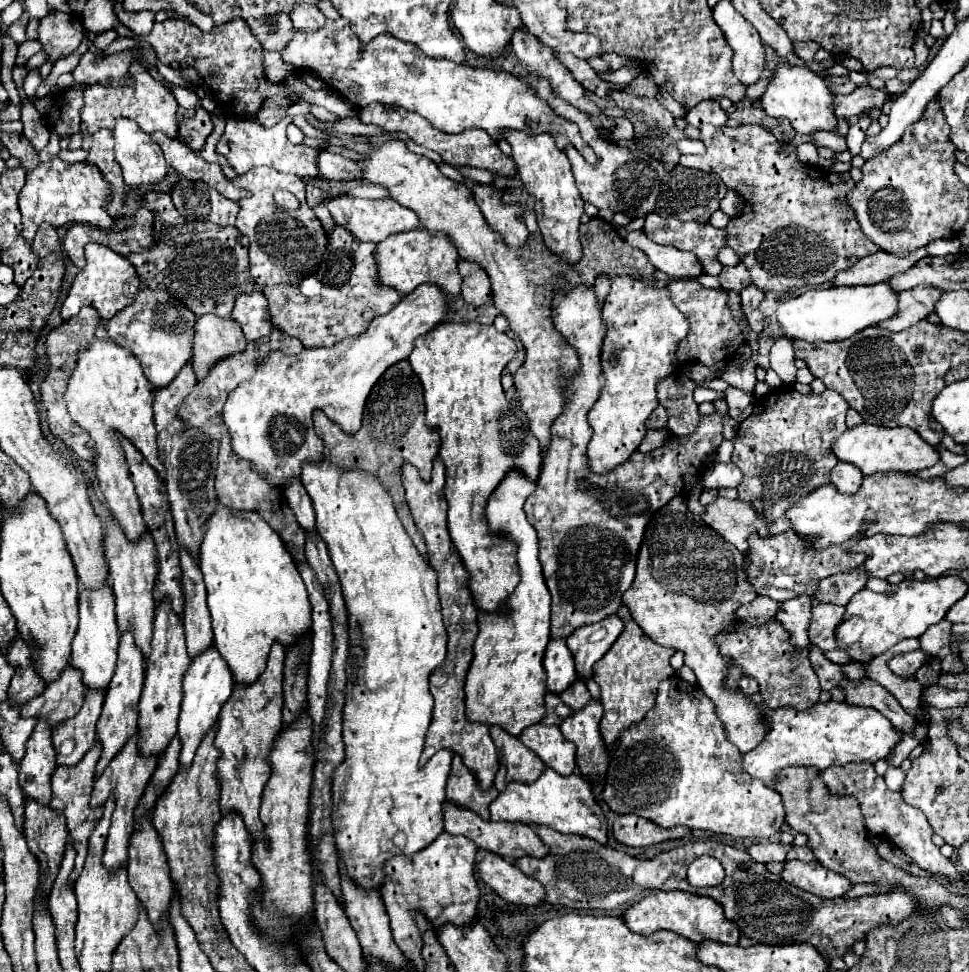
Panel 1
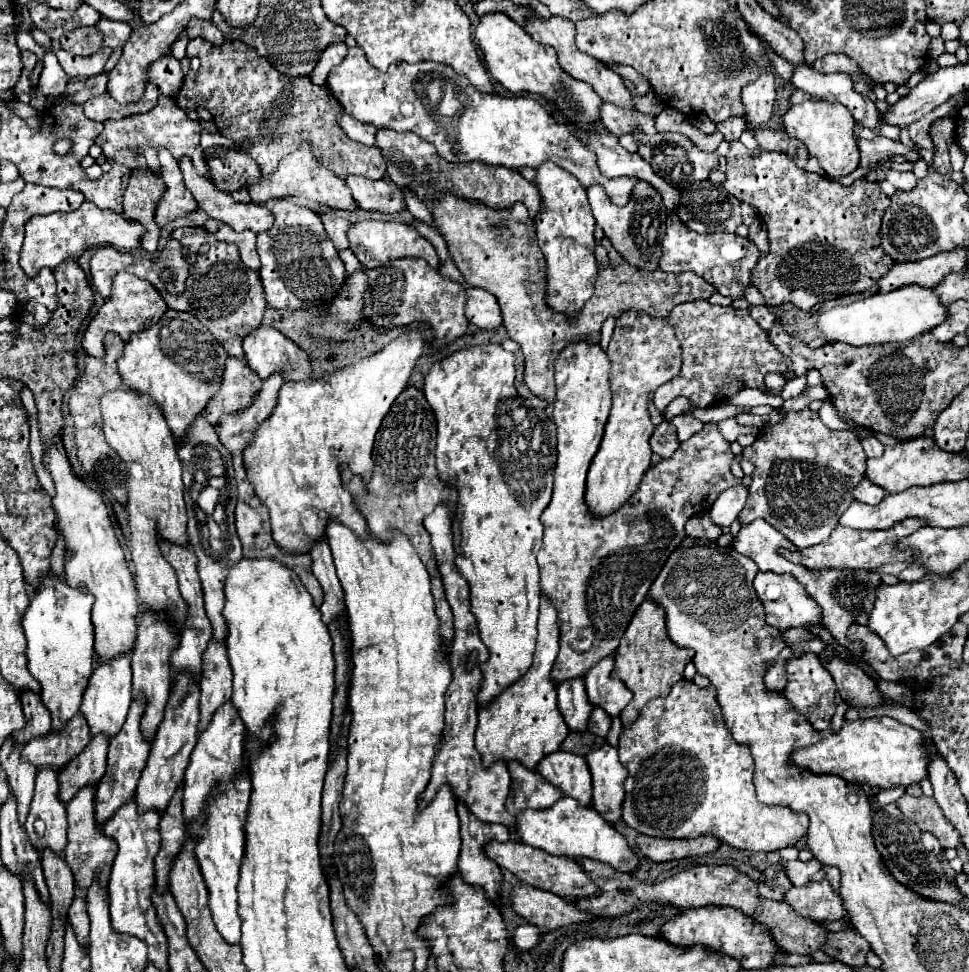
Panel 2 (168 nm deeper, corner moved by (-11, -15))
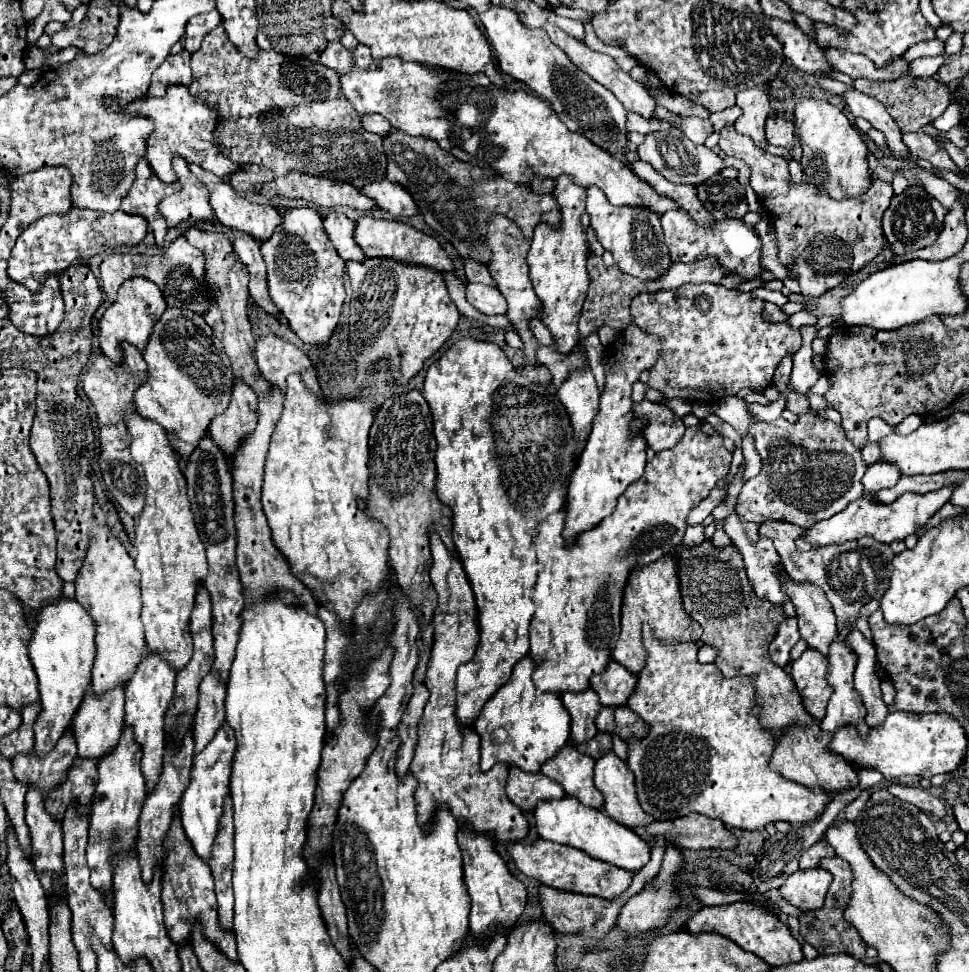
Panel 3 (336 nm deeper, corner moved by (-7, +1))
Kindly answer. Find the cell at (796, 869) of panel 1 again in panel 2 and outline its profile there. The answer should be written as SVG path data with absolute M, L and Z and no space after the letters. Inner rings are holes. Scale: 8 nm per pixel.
M827 880L809 882L805 886L793 886L785 894L785 900L801 916L807 916L807 918L813 918L819 922L839 920L847 914L841 894L835 892L831 888L831 884L827 884Z

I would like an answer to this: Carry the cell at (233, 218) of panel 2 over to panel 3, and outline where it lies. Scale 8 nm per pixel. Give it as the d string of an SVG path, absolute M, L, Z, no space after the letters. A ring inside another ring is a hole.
M189 164L189 168L191 168L191 172L209 188L211 208L213 208L213 212L215 212L215 218L217 218L225 228L239 230L239 232L249 234L251 238L255 238L255 240L259 240L259 242L265 242L265 240L269 240L269 238L273 236L275 228L283 222L281 214L279 214L273 206L263 206L263 204L253 204L253 202L249 202L247 198L239 196L239 194L231 188L231 184L227 184L227 180L223 180L223 178L219 178L219 176L207 172L207 170L203 170L199 164Z

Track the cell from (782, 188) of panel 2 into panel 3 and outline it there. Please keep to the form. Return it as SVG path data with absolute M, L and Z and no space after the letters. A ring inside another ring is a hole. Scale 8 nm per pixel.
M733 126L723 128L719 136L719 150L723 150L725 156L745 160L745 164L751 168L751 186L777 230L779 260L789 270L797 272L803 296L823 296L827 290L839 286L849 274L859 272L881 252L881 220L893 196L891 184L873 178L871 188L863 196L837 202L825 194L817 194L817 188L811 184L793 186L789 182L787 162L759 150L751 138L737 134Z

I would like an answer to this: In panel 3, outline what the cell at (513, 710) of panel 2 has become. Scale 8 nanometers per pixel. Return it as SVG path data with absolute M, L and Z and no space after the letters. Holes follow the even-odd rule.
M531 656L517 662L509 682L485 704L483 712L475 722L475 732L481 736L481 772L493 768L493 764L503 762L517 766L523 772L539 772L541 766L551 760L569 740L569 712L563 708L559 696L543 694L537 698L531 674L535 662ZM497 732L505 732L505 738L497 738Z

